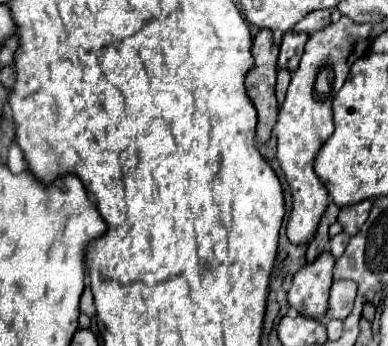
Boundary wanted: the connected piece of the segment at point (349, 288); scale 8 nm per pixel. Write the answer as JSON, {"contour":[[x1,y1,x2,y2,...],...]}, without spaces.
{"contour":[[334,281,330,287,326,319,344,319,354,305,356,289,358,287,354,287,354,283,350,281]]}

